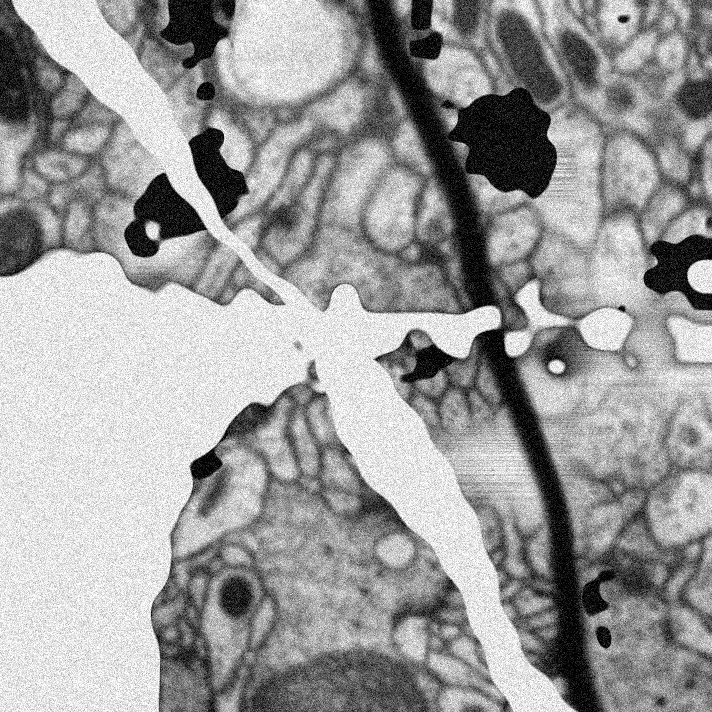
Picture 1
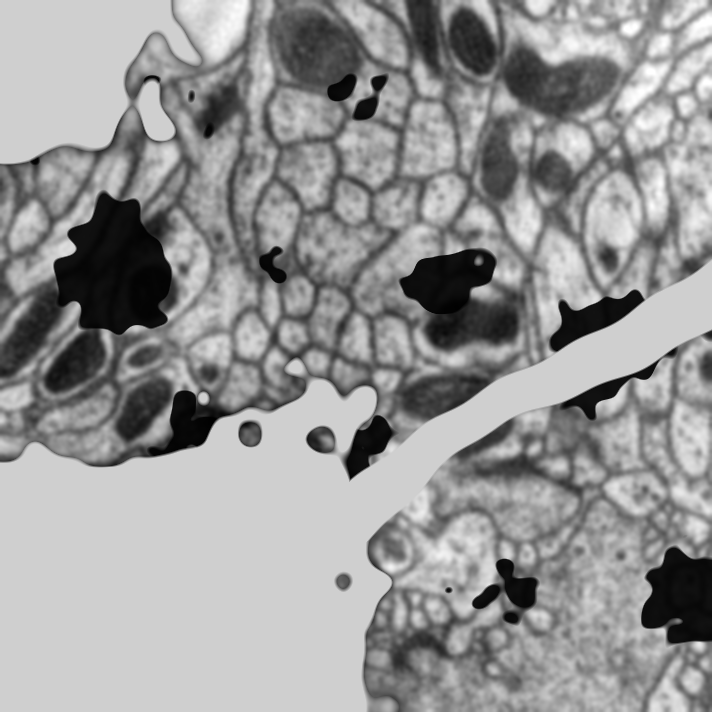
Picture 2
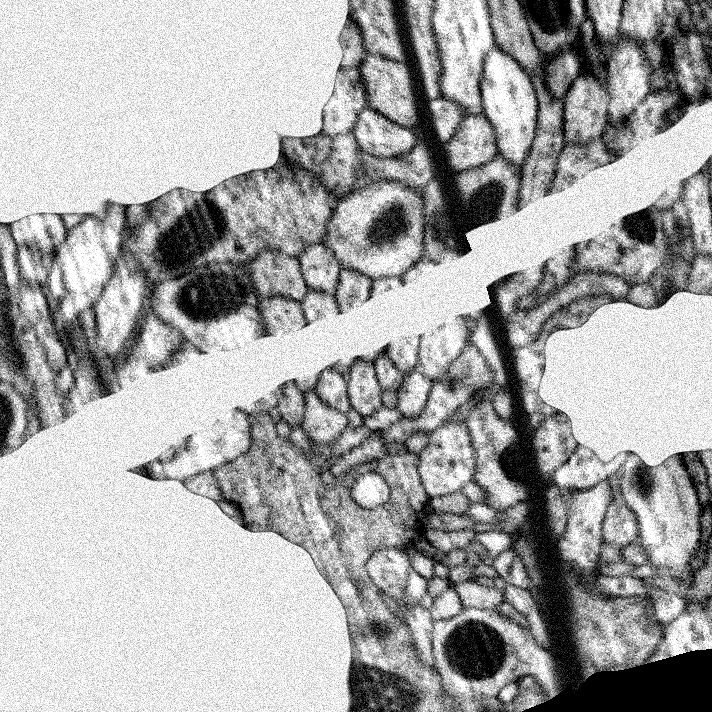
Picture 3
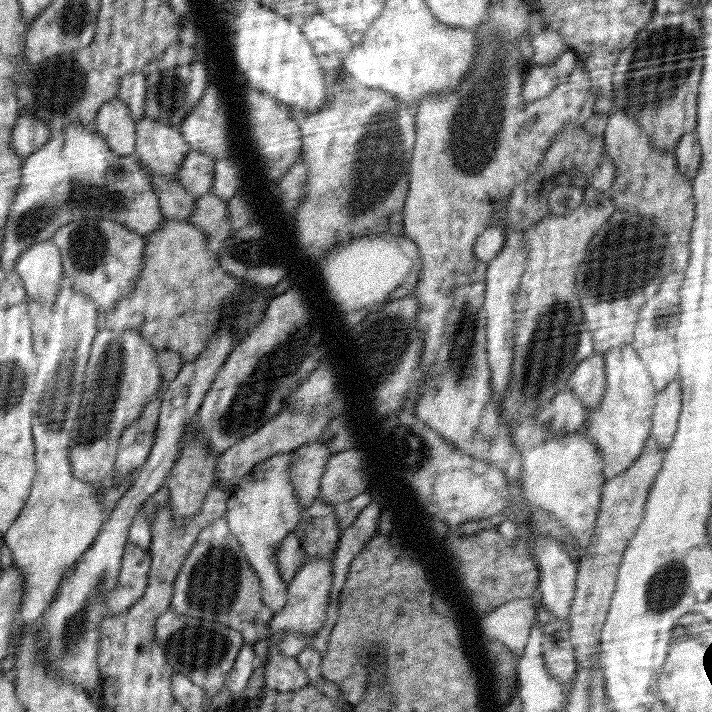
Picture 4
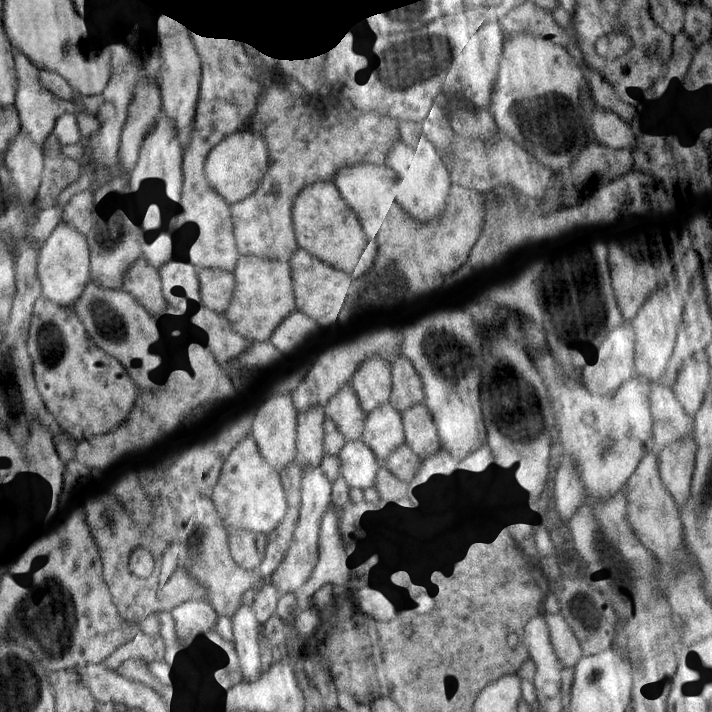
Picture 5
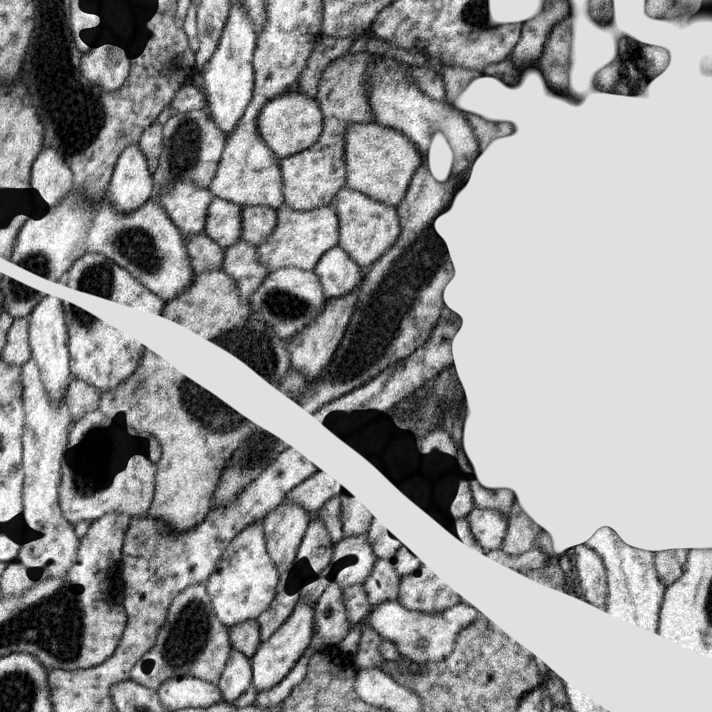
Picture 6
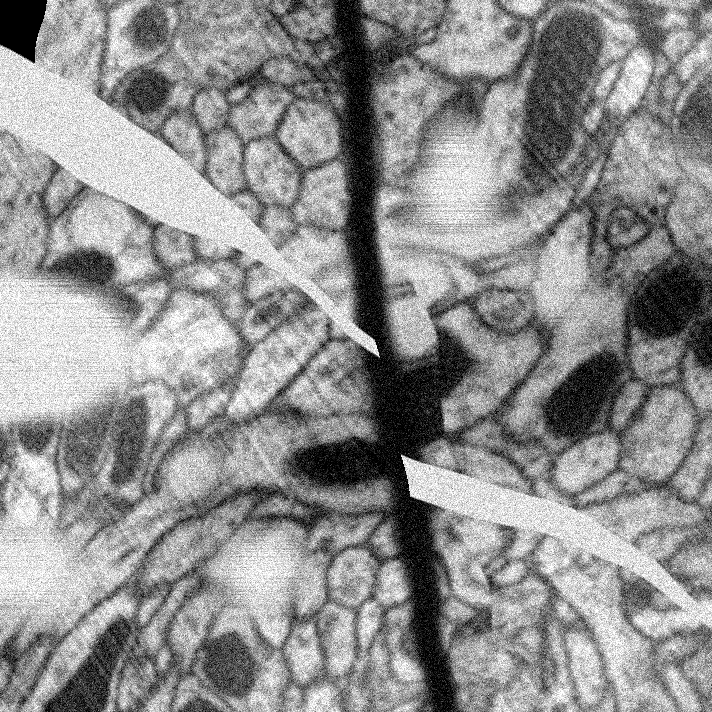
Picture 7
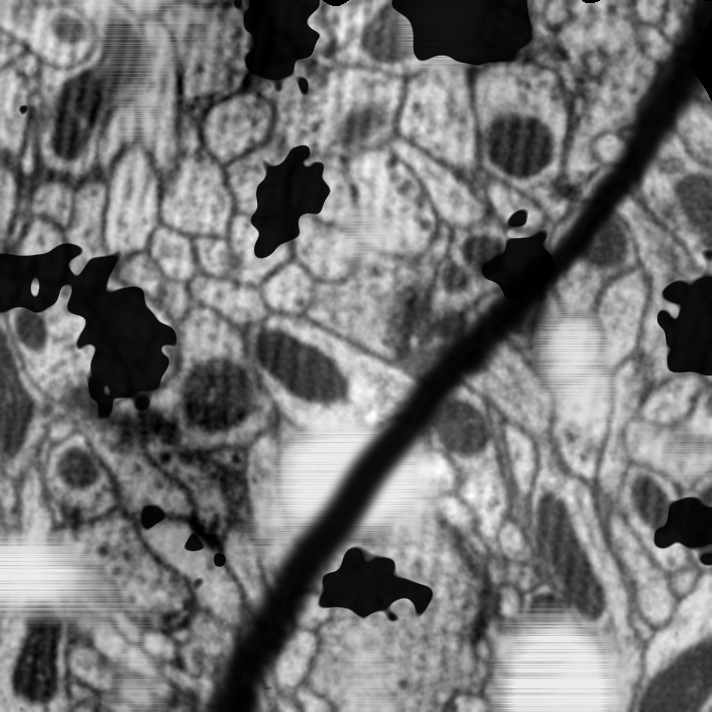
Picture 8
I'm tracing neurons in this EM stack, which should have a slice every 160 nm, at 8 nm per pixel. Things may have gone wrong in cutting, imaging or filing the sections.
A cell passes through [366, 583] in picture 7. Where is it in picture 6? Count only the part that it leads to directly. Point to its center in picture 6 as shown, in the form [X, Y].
[315, 553]

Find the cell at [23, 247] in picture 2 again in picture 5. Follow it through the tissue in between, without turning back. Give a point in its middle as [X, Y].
[614, 364]

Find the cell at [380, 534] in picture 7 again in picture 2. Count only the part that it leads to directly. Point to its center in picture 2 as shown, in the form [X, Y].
[333, 306]

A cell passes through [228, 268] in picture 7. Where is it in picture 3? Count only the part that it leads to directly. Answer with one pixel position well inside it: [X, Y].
[414, 171]

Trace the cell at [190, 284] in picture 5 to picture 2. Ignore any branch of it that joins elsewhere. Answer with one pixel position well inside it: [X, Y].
[442, 198]

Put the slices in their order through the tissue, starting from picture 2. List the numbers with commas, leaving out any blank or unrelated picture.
2, 1, 3, 8, 5, 6, 4, 7

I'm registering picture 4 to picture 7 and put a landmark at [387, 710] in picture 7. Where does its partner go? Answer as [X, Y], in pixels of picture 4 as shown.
[370, 626]

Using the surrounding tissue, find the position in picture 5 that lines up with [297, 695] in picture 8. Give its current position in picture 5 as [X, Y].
[358, 689]

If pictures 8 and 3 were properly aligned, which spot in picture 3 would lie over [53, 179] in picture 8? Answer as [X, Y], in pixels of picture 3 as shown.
[569, 29]

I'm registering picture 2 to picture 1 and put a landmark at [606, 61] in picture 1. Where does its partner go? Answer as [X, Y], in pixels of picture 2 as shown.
[537, 25]

